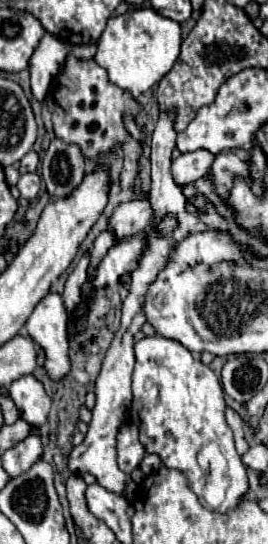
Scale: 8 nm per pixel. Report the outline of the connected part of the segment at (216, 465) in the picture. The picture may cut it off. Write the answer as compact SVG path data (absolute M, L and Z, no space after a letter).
M163 336L135 342L135 358L129 420L137 424L141 444L149 454L157 454L167 468L183 472L187 486L205 508L211 506L203 498L203 472L221 472L227 490L223 504L215 512L235 510L249 490L249 480L247 466L235 450L233 432L225 422L225 398L217 376L209 366L195 360L183 344Z

